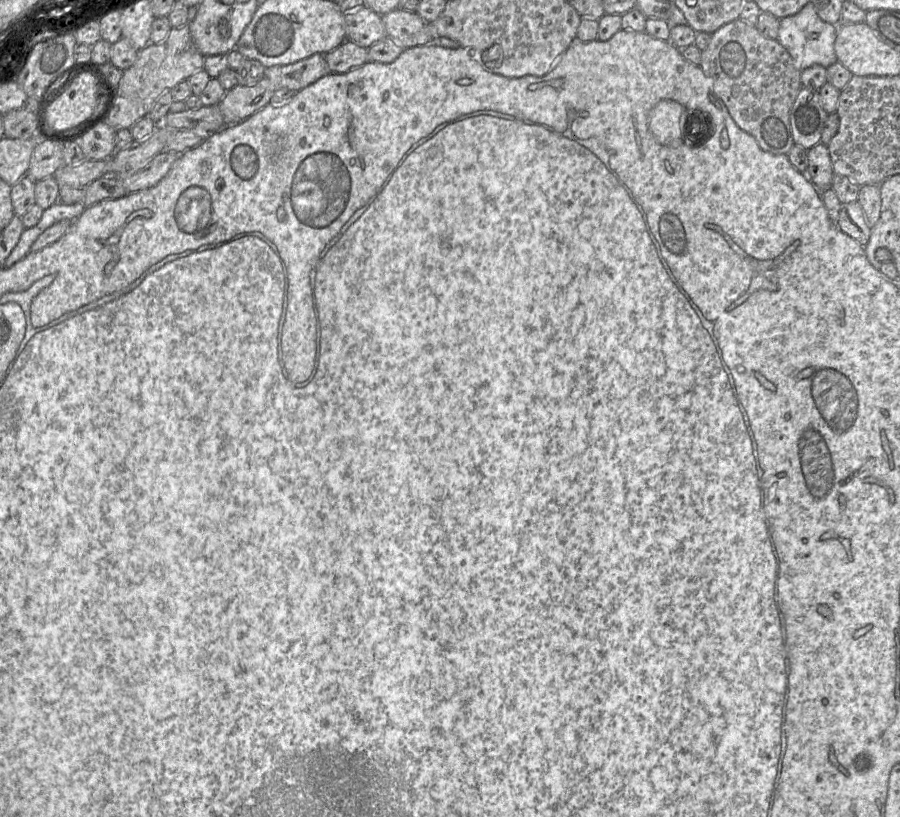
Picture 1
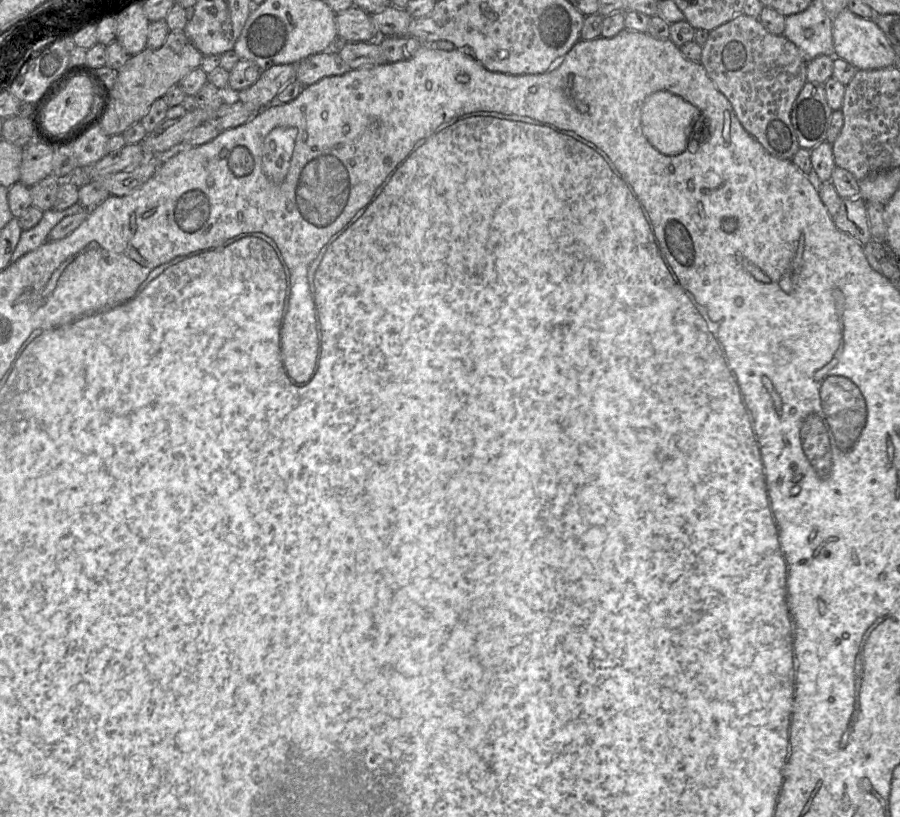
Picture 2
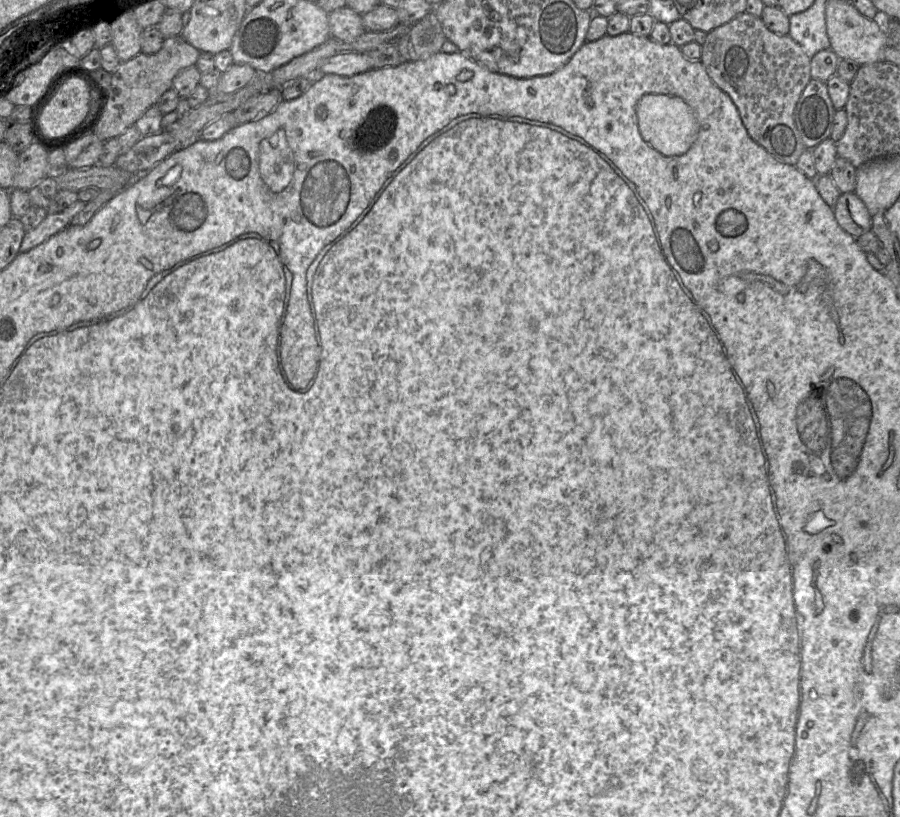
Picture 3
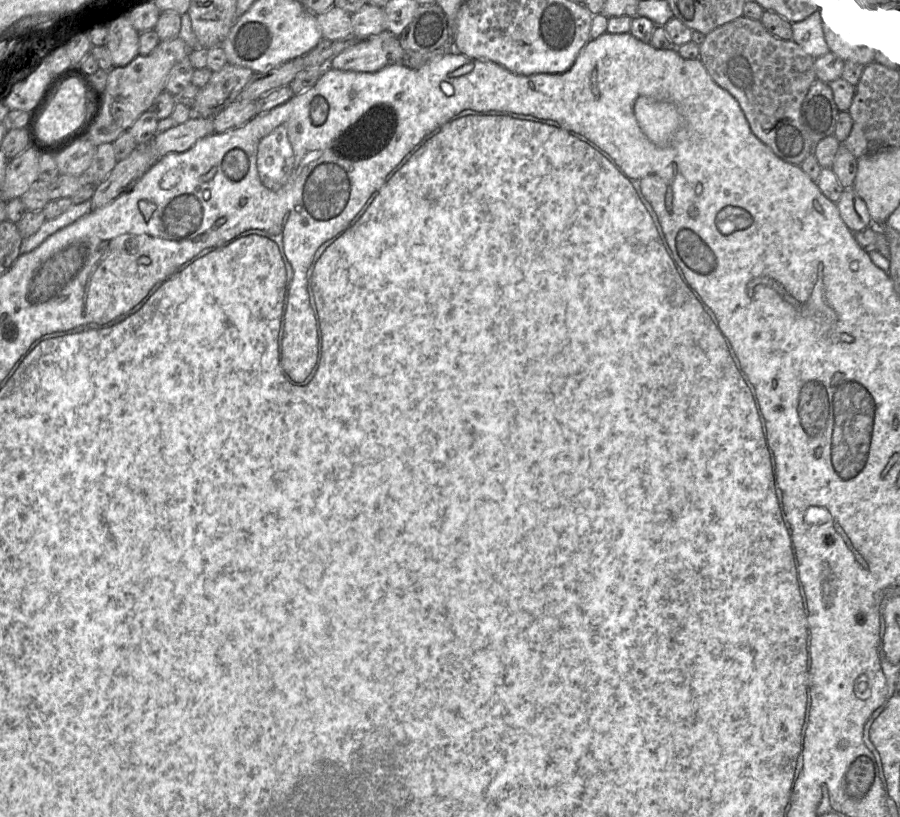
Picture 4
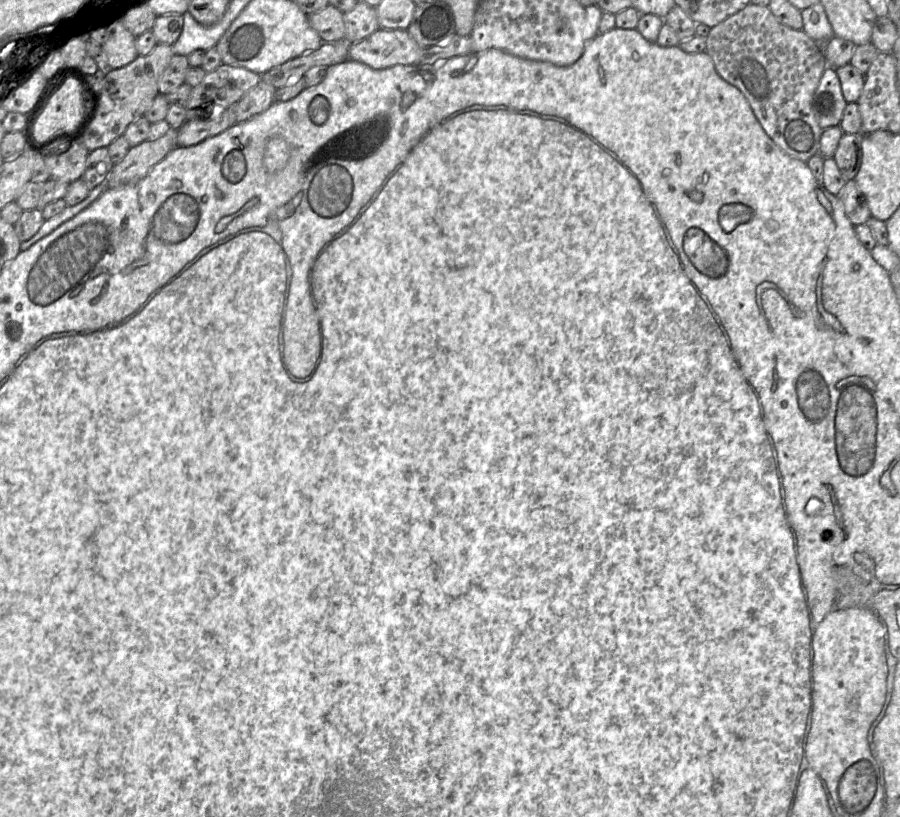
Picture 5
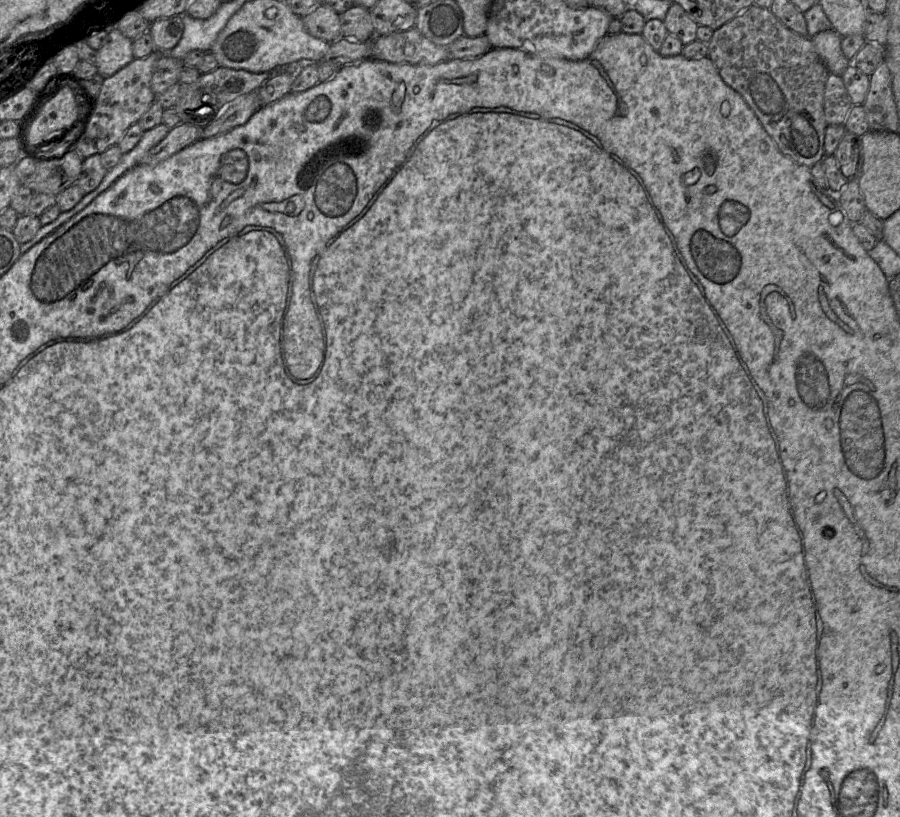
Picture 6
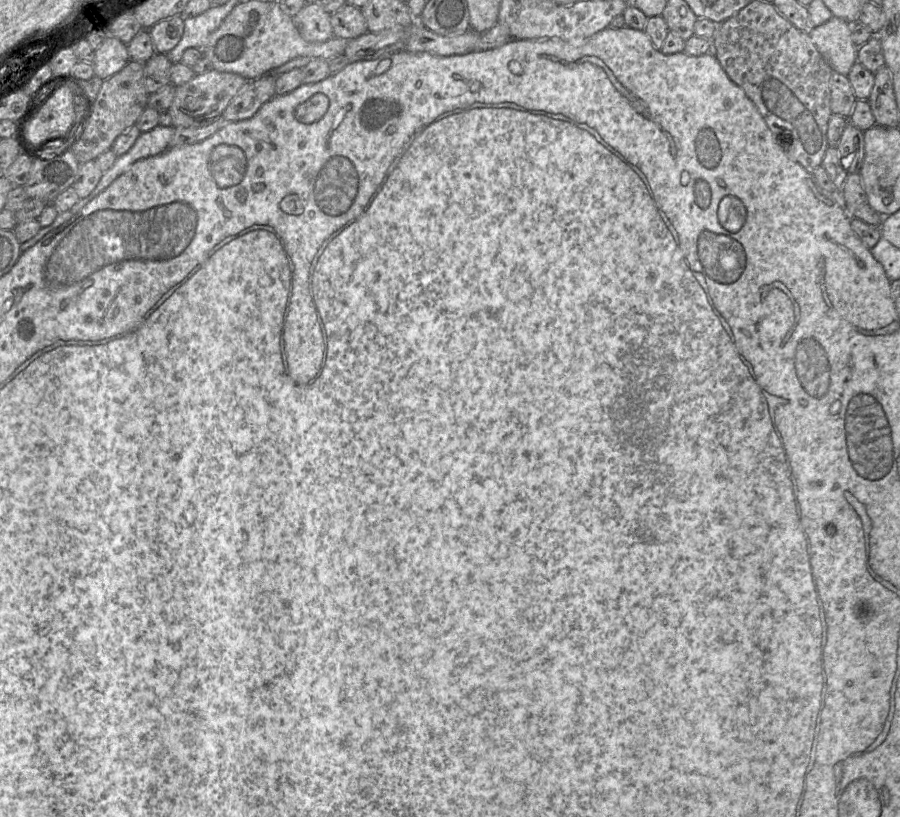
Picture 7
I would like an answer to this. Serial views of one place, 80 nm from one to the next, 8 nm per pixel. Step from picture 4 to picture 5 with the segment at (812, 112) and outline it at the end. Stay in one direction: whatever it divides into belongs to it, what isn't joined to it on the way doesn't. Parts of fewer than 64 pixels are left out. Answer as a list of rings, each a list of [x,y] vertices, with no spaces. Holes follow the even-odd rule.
[[[827,67],[814,93],[812,103],[820,127],[825,130],[839,126],[847,104],[836,69]]]

